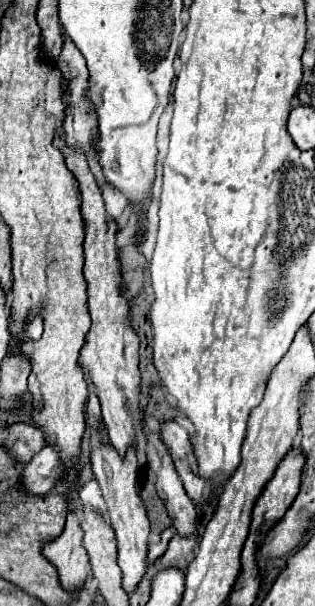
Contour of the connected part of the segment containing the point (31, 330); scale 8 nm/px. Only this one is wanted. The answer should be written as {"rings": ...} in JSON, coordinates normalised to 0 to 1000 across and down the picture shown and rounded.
{"rings":[[[108,523],[108,526],[76,540],[70,556],[102,556],[102,559],[127,559],[127,556],[133,556],[133,530],[127,530],[127,523]]]}

